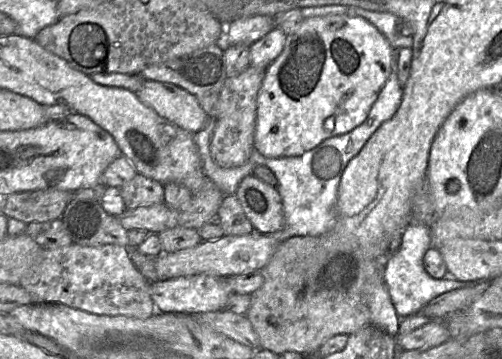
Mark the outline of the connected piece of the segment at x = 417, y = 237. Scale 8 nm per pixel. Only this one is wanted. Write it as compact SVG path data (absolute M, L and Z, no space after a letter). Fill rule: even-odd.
M409 224L403 232L399 249L388 256L385 266L385 281L395 310L400 318L417 314L432 299L451 290L474 284L462 282L451 276L435 279L424 269L423 259L426 251L432 246L430 226Z

